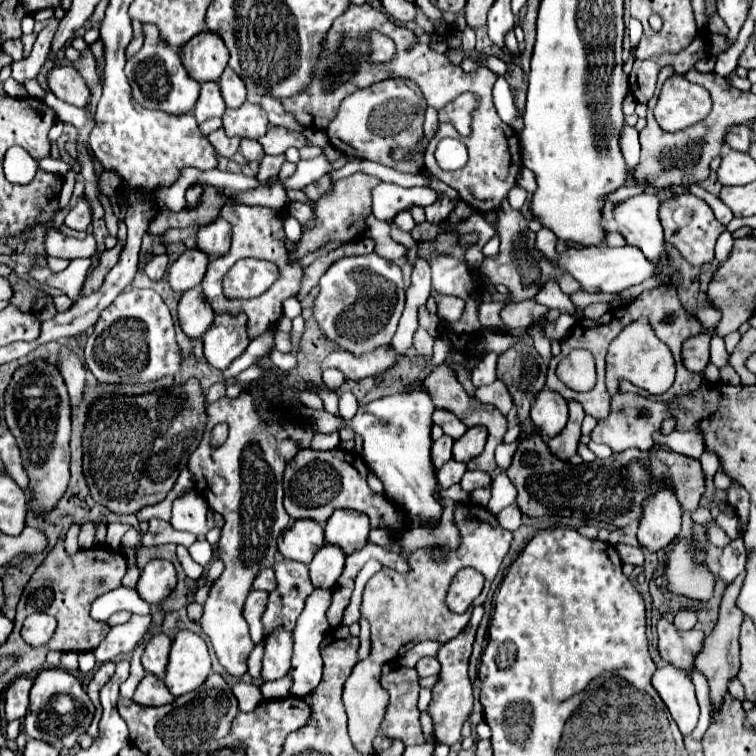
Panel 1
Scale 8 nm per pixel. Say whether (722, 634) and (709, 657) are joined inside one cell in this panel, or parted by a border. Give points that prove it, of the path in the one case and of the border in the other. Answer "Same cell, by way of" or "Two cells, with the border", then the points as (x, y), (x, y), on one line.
Same cell, by way of (720, 646)

